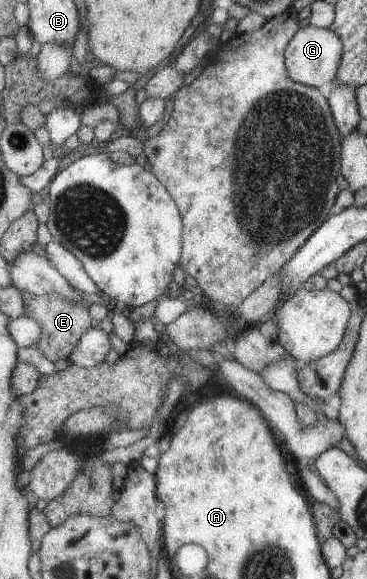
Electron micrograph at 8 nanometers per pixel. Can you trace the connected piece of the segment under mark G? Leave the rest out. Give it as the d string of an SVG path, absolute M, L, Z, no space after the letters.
M312 24L295 33L294 39L286 48L286 69L291 80L313 88L323 87L338 77L343 60L344 46L337 33L328 28L317 28Z

